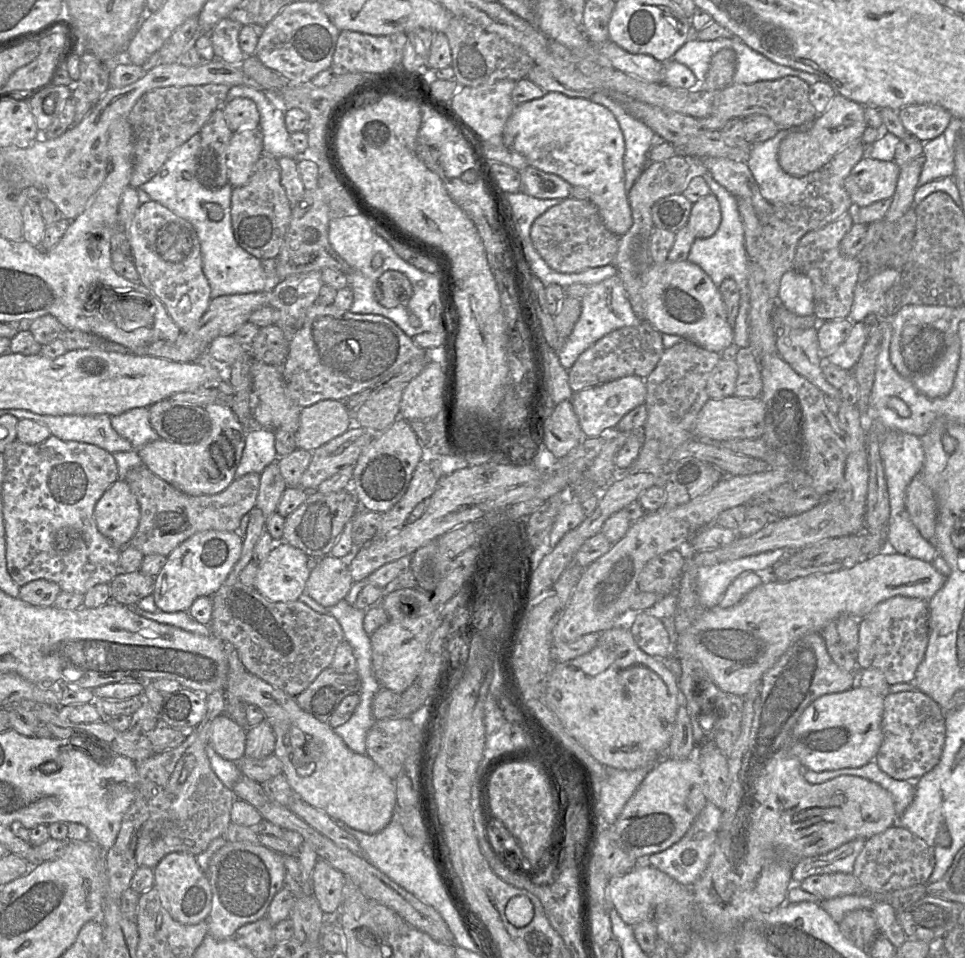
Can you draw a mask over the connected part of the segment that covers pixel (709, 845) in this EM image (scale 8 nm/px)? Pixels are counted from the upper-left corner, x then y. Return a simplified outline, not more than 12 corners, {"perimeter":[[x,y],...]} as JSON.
{"perimeter":[[707,801],[683,837],[648,862],[691,887],[714,853],[721,809]]}

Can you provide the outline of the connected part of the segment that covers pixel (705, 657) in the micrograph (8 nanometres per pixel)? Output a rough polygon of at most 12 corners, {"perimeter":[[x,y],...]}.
{"perimeter":[[891,550],[707,608],[674,655],[743,697],[798,639],[946,577]]}

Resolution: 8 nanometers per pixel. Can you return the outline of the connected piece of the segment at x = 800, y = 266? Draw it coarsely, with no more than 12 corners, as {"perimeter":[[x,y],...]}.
{"perimeter":[[849,213],[798,242],[814,316],[848,318],[863,264],[844,256]]}

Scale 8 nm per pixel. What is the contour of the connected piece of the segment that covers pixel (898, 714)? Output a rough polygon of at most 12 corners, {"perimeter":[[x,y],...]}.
{"perimeter":[[928,695],[884,696],[875,756],[896,780],[939,762],[945,711]]}

